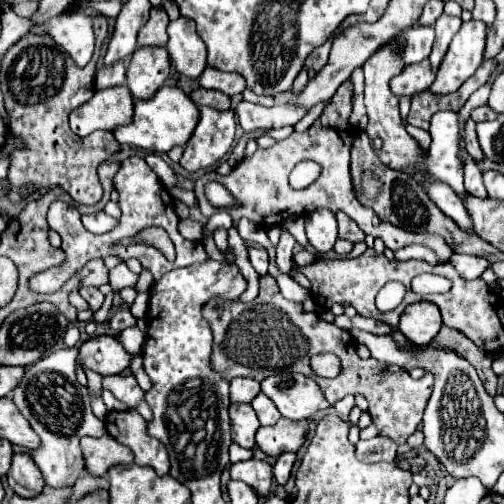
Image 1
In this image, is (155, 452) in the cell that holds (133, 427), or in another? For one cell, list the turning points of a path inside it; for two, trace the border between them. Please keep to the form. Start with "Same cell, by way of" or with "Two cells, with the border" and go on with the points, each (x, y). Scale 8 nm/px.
Same cell, by way of (141, 442)

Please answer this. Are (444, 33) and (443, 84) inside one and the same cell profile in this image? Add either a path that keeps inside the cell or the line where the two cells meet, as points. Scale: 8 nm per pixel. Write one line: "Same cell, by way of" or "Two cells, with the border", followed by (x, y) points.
Two cells, with the border (435, 73), (437, 73), (450, 47), (450, 42), (452, 42), (458, 30), (462, 27), (463, 22)

